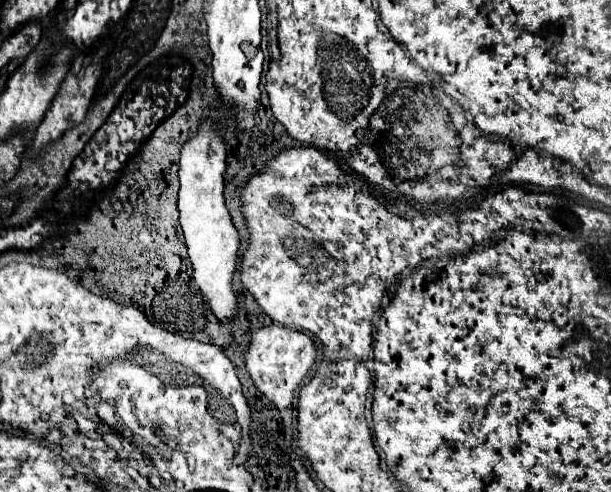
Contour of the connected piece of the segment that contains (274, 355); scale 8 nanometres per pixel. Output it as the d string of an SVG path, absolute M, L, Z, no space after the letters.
M278 325L248 329L246 333L250 335L248 353L246 353L246 369L254 385L258 387L258 391L278 407L285 440L291 441L294 389L300 385L308 369L314 365L314 359L316 359L314 343L308 335L288 329L288 327L278 327Z

